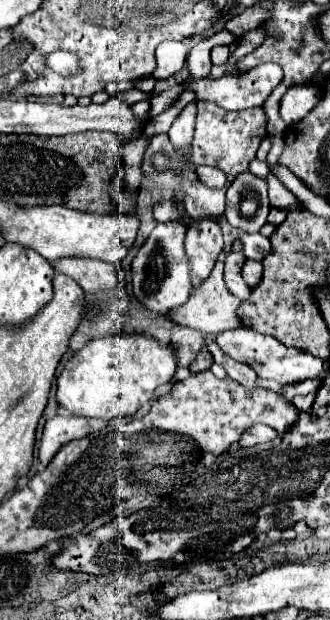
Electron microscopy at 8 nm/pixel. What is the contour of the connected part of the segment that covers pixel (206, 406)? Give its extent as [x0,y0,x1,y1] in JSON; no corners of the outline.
[142,371,298,467]

